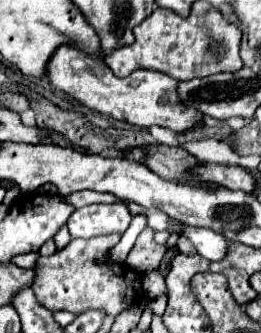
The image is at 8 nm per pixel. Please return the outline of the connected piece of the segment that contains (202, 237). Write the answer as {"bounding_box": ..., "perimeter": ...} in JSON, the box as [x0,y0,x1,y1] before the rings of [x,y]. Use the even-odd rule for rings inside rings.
{"bounding_box":[171,219,229,261],"perimeter":[[[171,219],[171,229],[177,235],[185,235],[195,245],[197,253],[209,261],[221,261],[229,253],[229,241],[211,229],[189,227],[185,223],[177,223],[175,219]]]}

